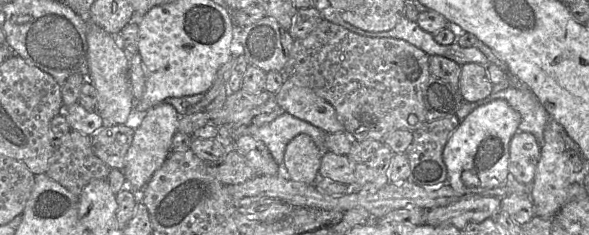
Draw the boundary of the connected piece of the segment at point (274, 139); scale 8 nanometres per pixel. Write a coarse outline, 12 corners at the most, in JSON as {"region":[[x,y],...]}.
{"region":[[283,112],[252,135],[263,142],[278,165],[287,144],[308,135],[326,152],[326,133]]}

